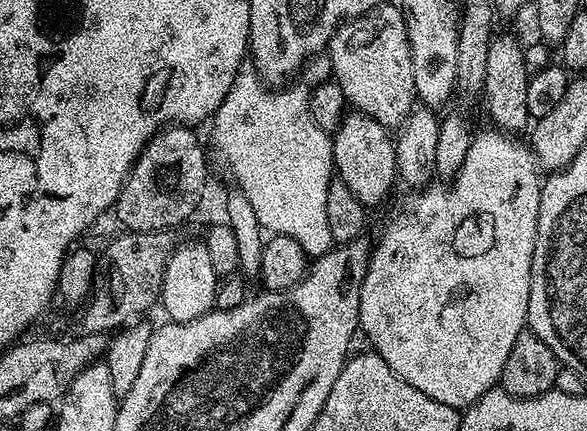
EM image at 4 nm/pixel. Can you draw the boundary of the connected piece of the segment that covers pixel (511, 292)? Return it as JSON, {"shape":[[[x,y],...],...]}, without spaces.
{"shape":[[[490,130],[491,132],[476,131],[471,138],[469,146],[469,154],[465,154],[465,162],[461,166],[459,173],[455,175],[454,180],[450,182],[432,182],[418,190],[407,190],[404,196],[396,195],[390,201],[391,209],[387,212],[387,221],[383,224],[383,229],[379,232],[379,241],[374,241],[371,249],[371,261],[367,267],[367,273],[363,279],[361,286],[361,302],[359,303],[359,326],[362,335],[367,335],[370,347],[377,353],[390,368],[396,372],[402,380],[409,382],[409,386],[417,386],[417,390],[421,390],[421,394],[425,394],[431,400],[437,402],[445,402],[445,406],[466,410],[471,405],[476,404],[490,388],[499,384],[499,375],[505,366],[505,358],[509,358],[509,350],[513,350],[513,342],[517,342],[517,334],[521,334],[527,328],[527,311],[529,310],[529,286],[531,285],[531,267],[533,266],[533,254],[535,253],[535,239],[537,238],[537,218],[539,217],[539,190],[541,187],[541,169],[535,162],[535,153],[531,151],[526,143],[523,144],[522,139],[516,138],[514,135],[508,134],[502,130]]]}

